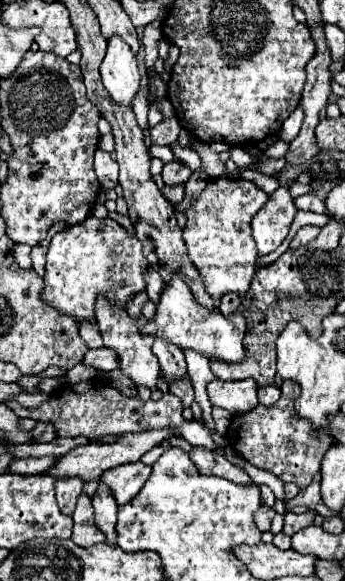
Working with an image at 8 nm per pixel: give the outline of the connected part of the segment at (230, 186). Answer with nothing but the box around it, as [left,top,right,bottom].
[182,179,268,301]

